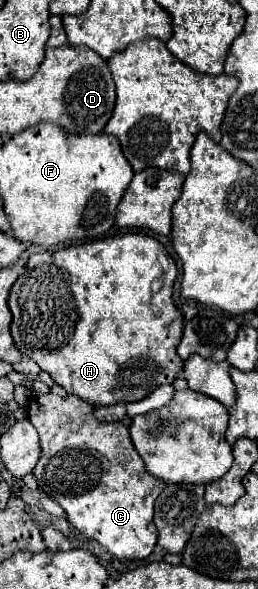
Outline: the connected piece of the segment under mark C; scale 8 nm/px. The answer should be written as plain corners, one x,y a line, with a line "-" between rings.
53,394
33,396
33,398
31,398
31,402
29,402
29,420
31,420
31,424
37,428
39,438
41,438
41,458
39,458
39,462
37,462
35,470
33,470
33,474
35,474
37,482
39,482
39,488
41,488
45,494
49,494
59,506
63,506
63,510
65,510
65,514
67,514
67,520
69,520
79,532
83,532
83,534
89,536
91,540
97,540
101,546
105,546
105,548
107,548
113,556
117,556
119,560
143,560
143,558
147,558
147,556
153,552
155,544
157,544
157,528
155,528
155,524
153,524
153,504
155,504
157,496
163,492
165,482
159,480
159,478
155,478
155,476
151,476
151,474
147,474
145,464
143,464
143,460
139,458
139,454
135,452
133,442
131,442
131,438
129,438
129,428
127,428
123,422
99,422
99,420
95,420
95,418
93,418
93,408
91,408
87,402
83,402
81,398
75,398
75,396
65,396
65,398
61,398
61,396
53,396

